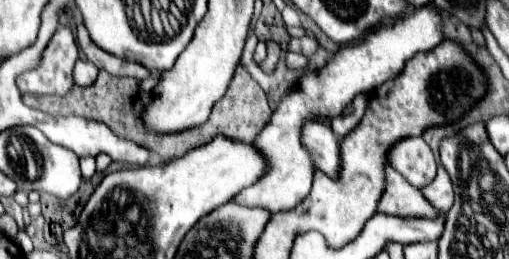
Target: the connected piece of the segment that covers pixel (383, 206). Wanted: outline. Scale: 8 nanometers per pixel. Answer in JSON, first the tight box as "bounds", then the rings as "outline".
{"bounds":[378,165,436,217],"outline":[[[384,165],[386,173],[386,187],[378,201],[378,211],[388,215],[400,215],[400,217],[432,217],[436,215],[436,209],[424,199],[416,187],[412,187],[404,177],[398,175],[396,169],[390,165]]]}

